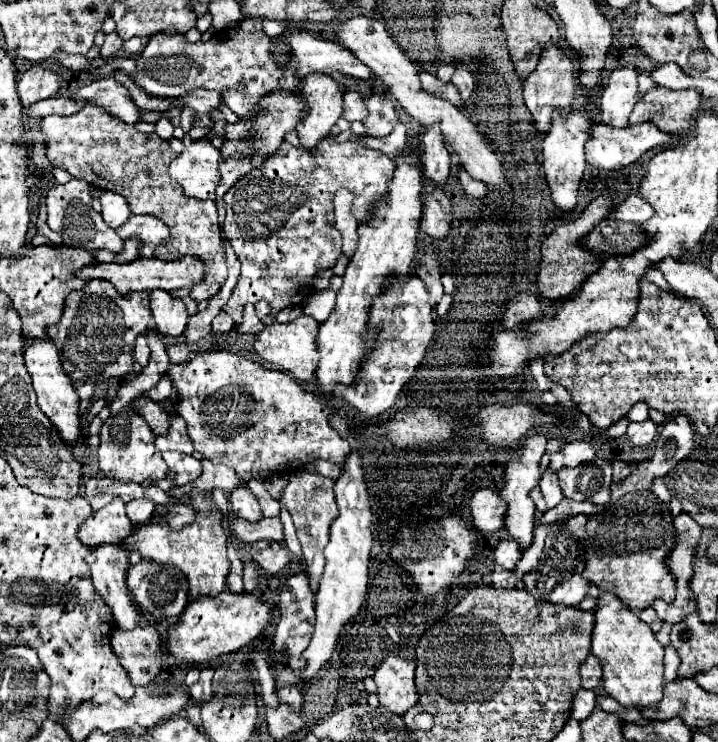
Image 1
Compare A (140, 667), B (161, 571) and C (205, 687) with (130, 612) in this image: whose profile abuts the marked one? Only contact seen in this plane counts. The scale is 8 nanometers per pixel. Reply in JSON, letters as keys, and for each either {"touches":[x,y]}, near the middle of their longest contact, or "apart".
{"A":{"touches":[126,629]},"B":{"touches":[127,587]},"C":"apart"}

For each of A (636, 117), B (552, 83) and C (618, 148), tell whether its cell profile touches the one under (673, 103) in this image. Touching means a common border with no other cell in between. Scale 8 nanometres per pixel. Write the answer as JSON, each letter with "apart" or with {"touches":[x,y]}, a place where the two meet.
{"A":{"touches":[656,104]},"B":"apart","C":{"touches":[663,130]}}

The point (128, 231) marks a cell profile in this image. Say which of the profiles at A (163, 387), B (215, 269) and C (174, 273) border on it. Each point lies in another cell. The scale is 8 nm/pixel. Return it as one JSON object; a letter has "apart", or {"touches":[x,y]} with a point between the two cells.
{"A":"apart","B":{"touches":[162,224]},"C":{"touches":[146,257]}}

